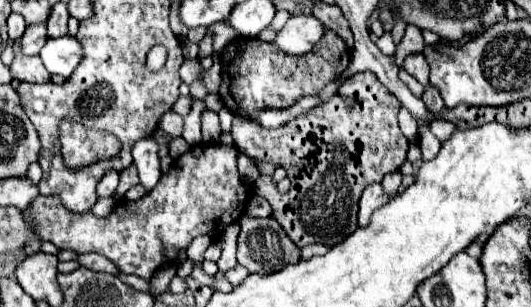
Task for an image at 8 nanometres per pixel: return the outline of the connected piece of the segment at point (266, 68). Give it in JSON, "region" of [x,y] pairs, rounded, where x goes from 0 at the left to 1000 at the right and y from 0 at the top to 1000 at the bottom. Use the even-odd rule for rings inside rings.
{"region":[[[614,91],[610,117],[591,156],[569,182],[531,176],[512,137],[486,124],[444,124],[437,130],[418,189],[418,274],[414,313],[422,339],[448,378],[475,384],[493,352],[542,352],[569,313],[599,306],[618,267],[644,248],[659,208],[659,163],[652,137],[625,98]]]}

